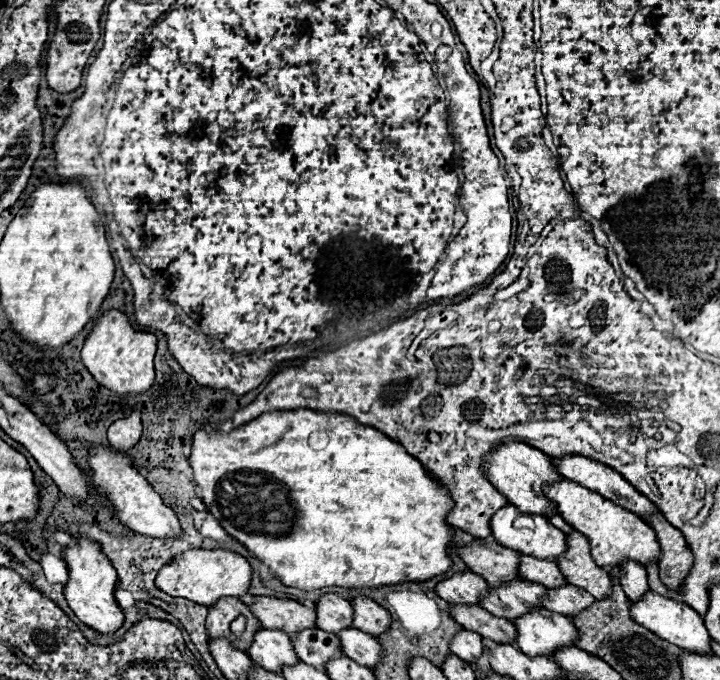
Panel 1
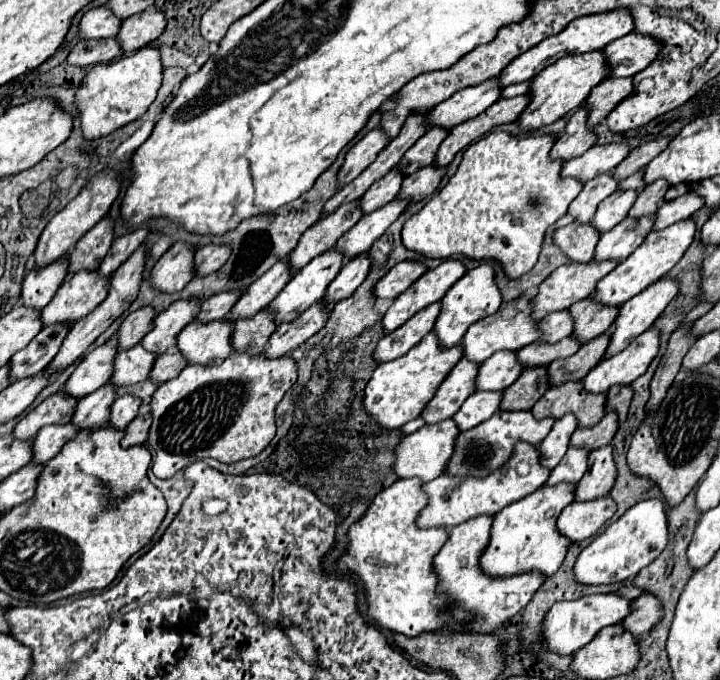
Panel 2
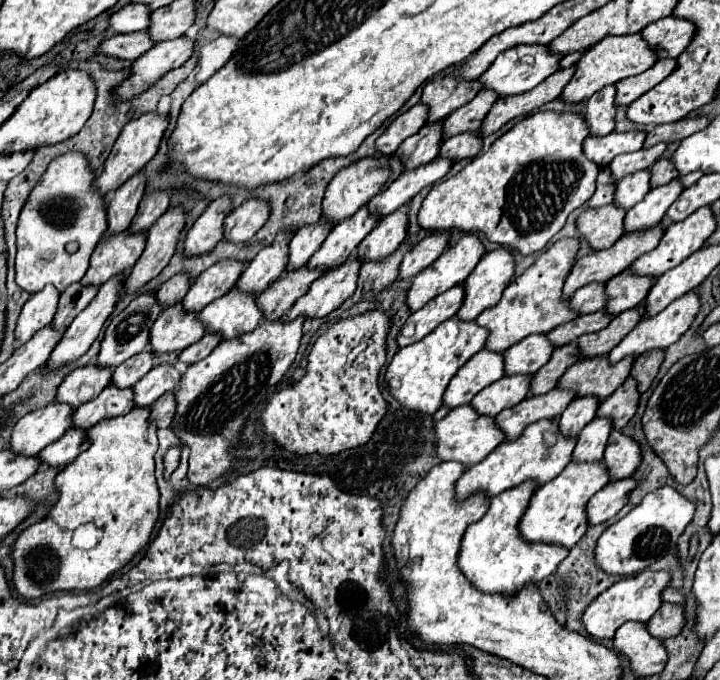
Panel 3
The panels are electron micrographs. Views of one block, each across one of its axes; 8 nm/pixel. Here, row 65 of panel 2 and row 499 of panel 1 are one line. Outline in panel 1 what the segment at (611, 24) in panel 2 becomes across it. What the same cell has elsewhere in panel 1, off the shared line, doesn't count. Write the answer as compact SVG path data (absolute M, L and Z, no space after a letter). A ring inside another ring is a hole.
M508 442L504 446L494 448L486 460L484 460L484 470L490 478L490 482L508 498L510 504L514 504L516 508L522 508L522 512L534 512L534 514L558 514L556 504L546 498L544 494L544 486L546 484L556 484L560 482L564 476L558 472L558 468L554 466L552 458L528 444L520 444L520 442Z

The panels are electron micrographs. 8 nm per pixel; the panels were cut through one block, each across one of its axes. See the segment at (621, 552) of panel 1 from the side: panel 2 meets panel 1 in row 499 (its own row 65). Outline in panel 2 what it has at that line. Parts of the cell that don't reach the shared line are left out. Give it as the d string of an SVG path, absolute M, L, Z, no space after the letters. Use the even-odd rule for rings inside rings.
M600 50L586 52L580 56L560 58L558 62L546 66L540 74L536 74L530 80L530 86L526 92L530 96L530 102L528 102L526 110L516 120L518 128L524 132L538 130L542 126L548 126L548 124L560 120L566 112L580 108L582 102L586 100L586 96L590 94L590 90L596 84L600 84L606 78L606 74L608 74L608 68L606 68L606 62L604 62L604 56Z

